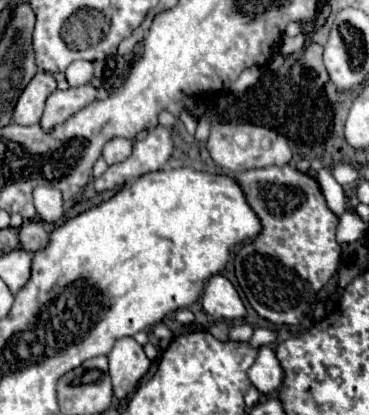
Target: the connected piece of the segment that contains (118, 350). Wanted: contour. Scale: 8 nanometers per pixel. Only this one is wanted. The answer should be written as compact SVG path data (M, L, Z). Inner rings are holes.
M130 336L116 340L110 360L110 378L114 384L116 398L126 398L134 392L138 380L148 372L150 360L144 354L144 348Z

